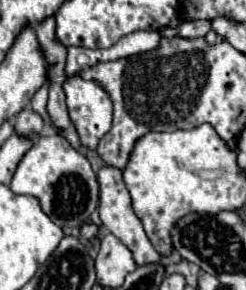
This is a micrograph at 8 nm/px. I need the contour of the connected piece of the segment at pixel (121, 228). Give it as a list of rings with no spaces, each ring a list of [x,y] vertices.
[[[106,166],[98,172],[98,182],[100,182],[100,220],[102,224],[116,236],[120,238],[132,252],[134,252],[134,260],[138,266],[142,264],[158,264],[160,262],[160,256],[158,252],[154,250],[154,246],[150,244],[144,228],[142,228],[142,222],[138,220],[138,216],[134,214],[132,210],[132,204],[130,204],[130,192],[122,180],[122,172],[118,168],[112,168],[112,166]]]

